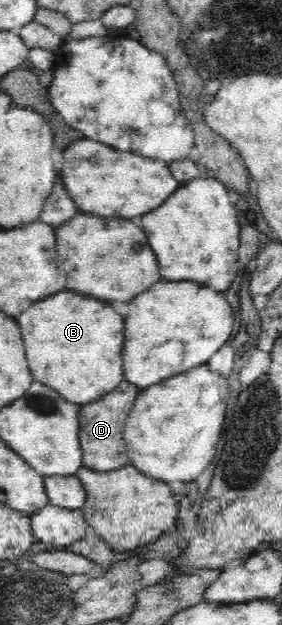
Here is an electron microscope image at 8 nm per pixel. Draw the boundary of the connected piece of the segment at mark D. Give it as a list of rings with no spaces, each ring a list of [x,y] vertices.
[[[125,380],[125,382],[121,382],[121,386],[117,390],[109,392],[107,396],[103,396],[91,404],[81,405],[79,439],[83,451],[82,466],[95,469],[100,473],[106,473],[130,464],[127,460],[127,448],[123,441],[123,432],[127,416],[135,404],[137,394],[139,394],[139,390]]]

